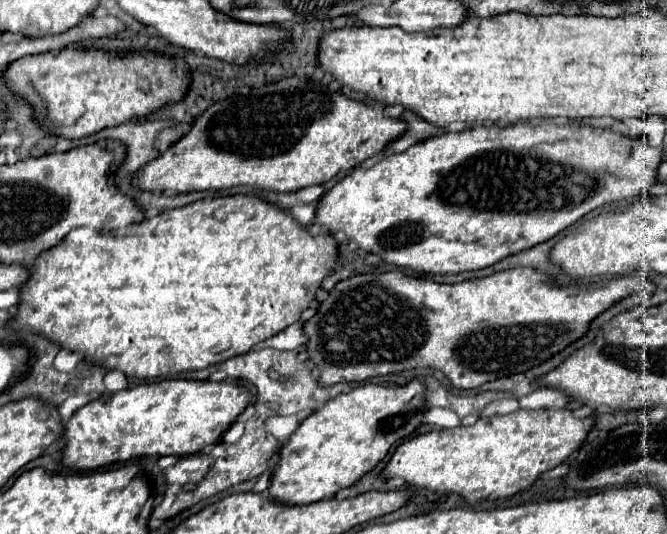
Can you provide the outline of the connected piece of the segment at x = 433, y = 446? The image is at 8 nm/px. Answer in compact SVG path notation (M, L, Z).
M520 409L502 417L480 417L474 425L438 429L400 443L380 473L384 479L402 477L406 485L434 493L458 493L474 505L518 493L534 479L566 461L586 439L594 419L576 419L570 409Z

